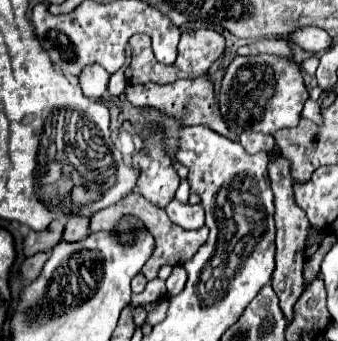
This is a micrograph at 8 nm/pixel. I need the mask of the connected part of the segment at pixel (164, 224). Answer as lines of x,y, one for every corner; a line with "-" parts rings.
131,192
131,194
127,194
121,202
117,202
117,204
113,204
113,206
107,206
107,208
95,212
95,214
91,216
91,226
89,226
89,230
91,230
91,232
99,232
99,230
111,232
123,214
135,214
135,216
147,226
147,230
149,230
149,232
153,234
153,238
155,238
153,256
145,262
145,266
143,266
143,270
141,270
147,280
153,280
153,278
157,276
157,270
159,270
163,264
183,264
183,262
187,262
187,260
199,250
199,246
207,240
207,234
209,234
209,228
207,228
207,226
197,228
197,230
179,228
177,224
173,224
173,222
167,218
165,210
161,210
161,208
153,206
151,202
147,202
139,192

